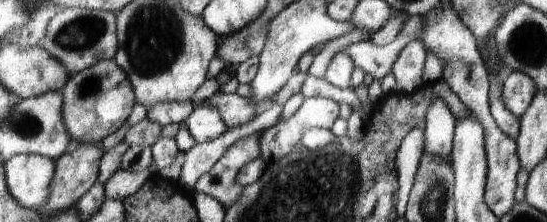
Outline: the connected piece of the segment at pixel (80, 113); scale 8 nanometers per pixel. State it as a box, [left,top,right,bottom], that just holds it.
[64,60,138,146]

